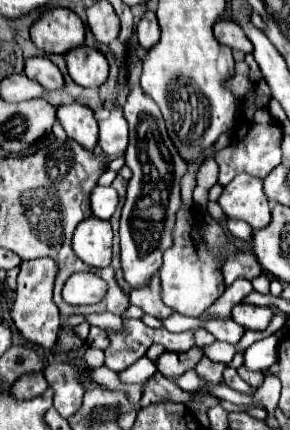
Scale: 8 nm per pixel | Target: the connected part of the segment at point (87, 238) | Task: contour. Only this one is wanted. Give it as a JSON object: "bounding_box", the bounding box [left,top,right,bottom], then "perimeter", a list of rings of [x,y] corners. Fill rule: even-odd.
{"bounding_box":[73,217,113,267],"perimeter":[[[89,217],[75,229],[73,251],[89,267],[107,267],[111,265],[113,255],[113,231],[111,223],[103,219]]]}

